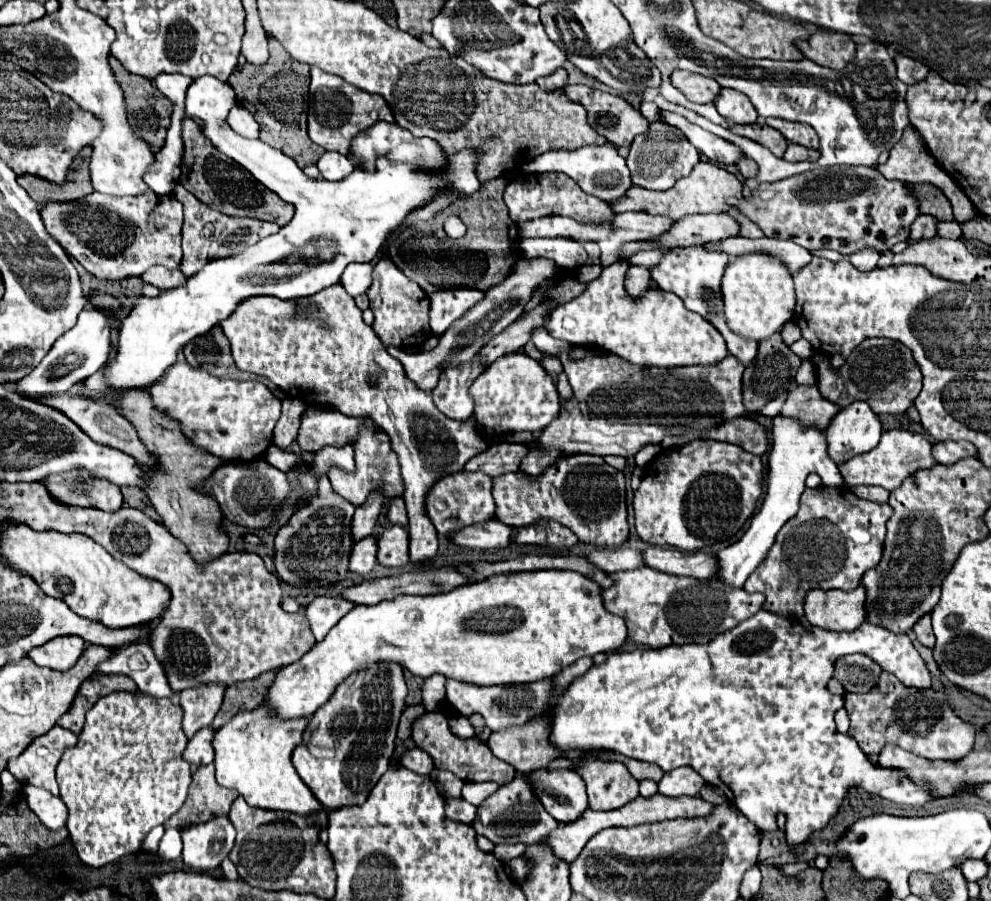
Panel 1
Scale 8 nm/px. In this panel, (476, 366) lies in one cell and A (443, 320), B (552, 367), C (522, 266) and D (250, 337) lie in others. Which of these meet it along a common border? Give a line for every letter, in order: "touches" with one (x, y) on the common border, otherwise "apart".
A: apart
B: apart
C: touches (449, 368)
D: touches (445, 414)

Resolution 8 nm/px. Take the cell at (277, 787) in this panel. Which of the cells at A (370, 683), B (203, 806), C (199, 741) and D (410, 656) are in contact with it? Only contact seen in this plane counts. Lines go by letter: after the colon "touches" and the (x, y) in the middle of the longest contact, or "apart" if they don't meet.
A: touches (303, 780)
B: touches (221, 784)
C: touches (212, 746)
D: touches (281, 721)

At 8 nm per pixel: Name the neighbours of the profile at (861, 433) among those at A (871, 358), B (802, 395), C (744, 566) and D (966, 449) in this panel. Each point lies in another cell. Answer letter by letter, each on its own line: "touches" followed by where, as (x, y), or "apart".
A: touches (861, 401)
B: touches (832, 419)
C: touches (827, 452)
D: apart

